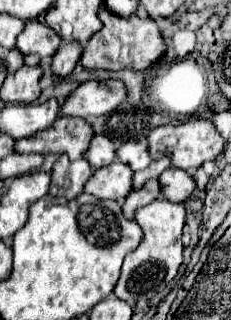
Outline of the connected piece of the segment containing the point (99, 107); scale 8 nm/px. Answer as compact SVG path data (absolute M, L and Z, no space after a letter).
M89 80L79 84L63 102L57 116L79 116L95 118L103 116L109 110L115 110L117 104L125 98L125 86L119 80Z

